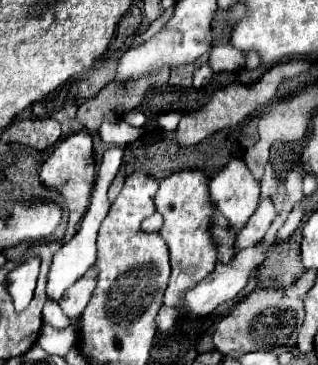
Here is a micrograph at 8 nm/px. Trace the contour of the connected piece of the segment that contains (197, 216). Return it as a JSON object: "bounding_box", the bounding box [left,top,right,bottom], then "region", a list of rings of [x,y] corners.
{"bounding_box":[155,169,217,307],"region":[[[183,169],[171,173],[159,183],[155,207],[163,215],[163,227],[159,235],[169,245],[173,269],[163,301],[169,307],[181,307],[183,293],[187,289],[193,289],[199,281],[203,281],[215,269],[217,263],[217,243],[209,233],[215,205],[211,205],[207,175],[197,169]]]}

